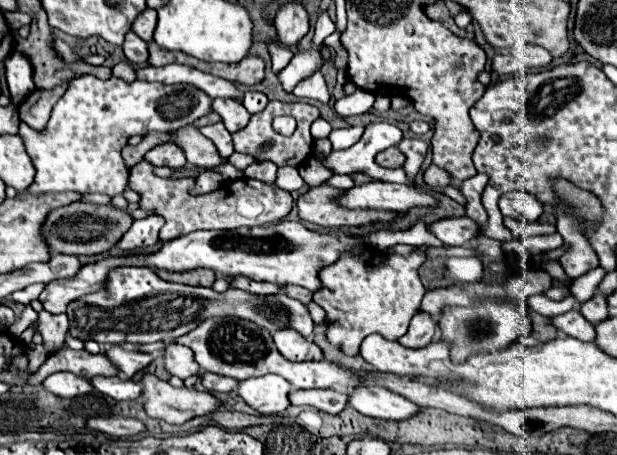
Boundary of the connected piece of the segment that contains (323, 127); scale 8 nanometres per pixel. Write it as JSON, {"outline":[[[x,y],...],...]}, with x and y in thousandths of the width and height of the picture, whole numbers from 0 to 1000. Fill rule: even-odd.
{"outline":[[[525,259],[509,264],[509,273],[506,273],[506,299],[509,303],[528,303],[535,290],[538,290],[538,277]]]}

